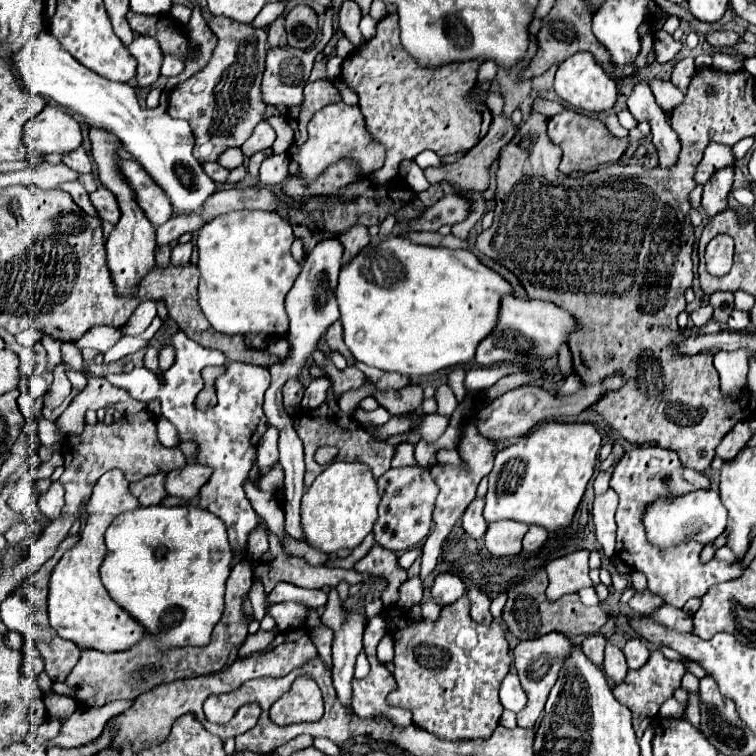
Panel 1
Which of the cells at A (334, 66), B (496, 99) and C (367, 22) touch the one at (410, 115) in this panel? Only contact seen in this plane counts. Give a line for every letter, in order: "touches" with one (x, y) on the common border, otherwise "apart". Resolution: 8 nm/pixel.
A: touches (341, 67)
B: touches (488, 108)
C: touches (374, 34)

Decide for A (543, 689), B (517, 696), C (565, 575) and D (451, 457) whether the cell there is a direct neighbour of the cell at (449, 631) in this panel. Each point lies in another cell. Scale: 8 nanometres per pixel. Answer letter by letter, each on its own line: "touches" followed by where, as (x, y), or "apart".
A: touches (512, 659)
B: touches (499, 687)
C: apart
D: apart

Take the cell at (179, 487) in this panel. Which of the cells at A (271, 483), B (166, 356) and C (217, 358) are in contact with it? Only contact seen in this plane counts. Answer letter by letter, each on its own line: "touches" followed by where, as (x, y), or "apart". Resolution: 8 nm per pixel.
A: apart
B: apart
C: touches (206, 480)

